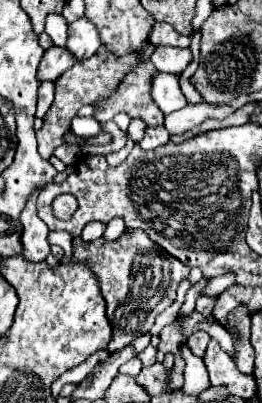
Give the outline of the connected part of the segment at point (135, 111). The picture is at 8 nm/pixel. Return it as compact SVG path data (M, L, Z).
M149 62L137 66L137 70L131 70L117 88L117 94L113 94L109 102L99 102L101 110L95 118L99 122L109 122L115 114L125 112L129 118L143 118L148 127L163 125L165 116L151 98L155 74L157 70Z

